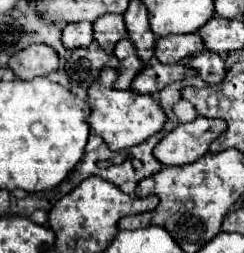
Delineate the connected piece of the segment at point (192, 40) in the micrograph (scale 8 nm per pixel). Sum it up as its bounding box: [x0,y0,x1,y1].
[156,34,204,64]

